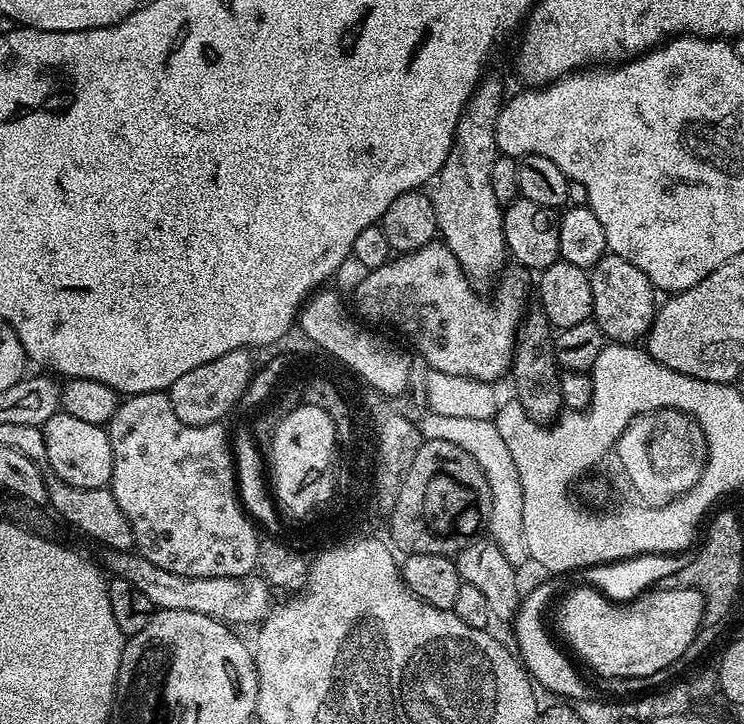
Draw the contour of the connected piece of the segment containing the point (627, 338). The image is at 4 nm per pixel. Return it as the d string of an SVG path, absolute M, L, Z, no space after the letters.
M606 254L590 269L588 281L592 291L592 319L601 328L605 338L617 344L635 345L637 342L643 341L647 337L658 307L658 299L656 300L658 292L653 288L650 278L646 274L642 274L642 270L638 270L638 266L626 262L626 258Z

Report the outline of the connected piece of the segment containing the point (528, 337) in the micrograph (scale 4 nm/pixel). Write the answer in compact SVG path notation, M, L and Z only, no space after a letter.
M529 311L516 332L516 350L512 353L510 380L516 383L514 399L522 406L522 410L526 410L531 420L551 422L560 415L564 408L560 389L561 375L556 360L556 341L552 324L544 312Z

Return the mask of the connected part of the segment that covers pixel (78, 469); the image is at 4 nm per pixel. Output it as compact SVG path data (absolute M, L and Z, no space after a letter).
M63 410L53 414L42 427L47 467L58 474L62 482L79 488L106 488L111 485L114 458L107 427L82 422L79 418L74 418L74 414L66 414Z

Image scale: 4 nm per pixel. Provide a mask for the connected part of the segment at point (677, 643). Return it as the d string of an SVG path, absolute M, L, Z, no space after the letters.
M576 586L571 593L569 591L567 595L559 601L560 604L560 632L568 639L568 644L597 672L597 677L606 676L653 676L656 671L662 671L664 669L671 669L671 664L677 660L677 662L683 661L684 652L687 651L689 646L694 642L696 636L700 632L702 625L704 624L704 595L702 595L697 588L662 588L657 587L655 590L649 590L643 595L640 595L635 600L628 603L616 603L614 600L609 600L602 593L596 591L593 588L585 586Z

